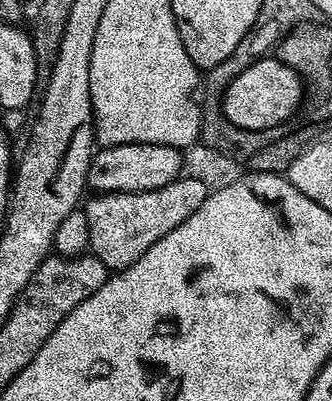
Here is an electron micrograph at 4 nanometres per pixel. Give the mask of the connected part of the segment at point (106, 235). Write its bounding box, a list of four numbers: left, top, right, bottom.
[83,177,209,273]

